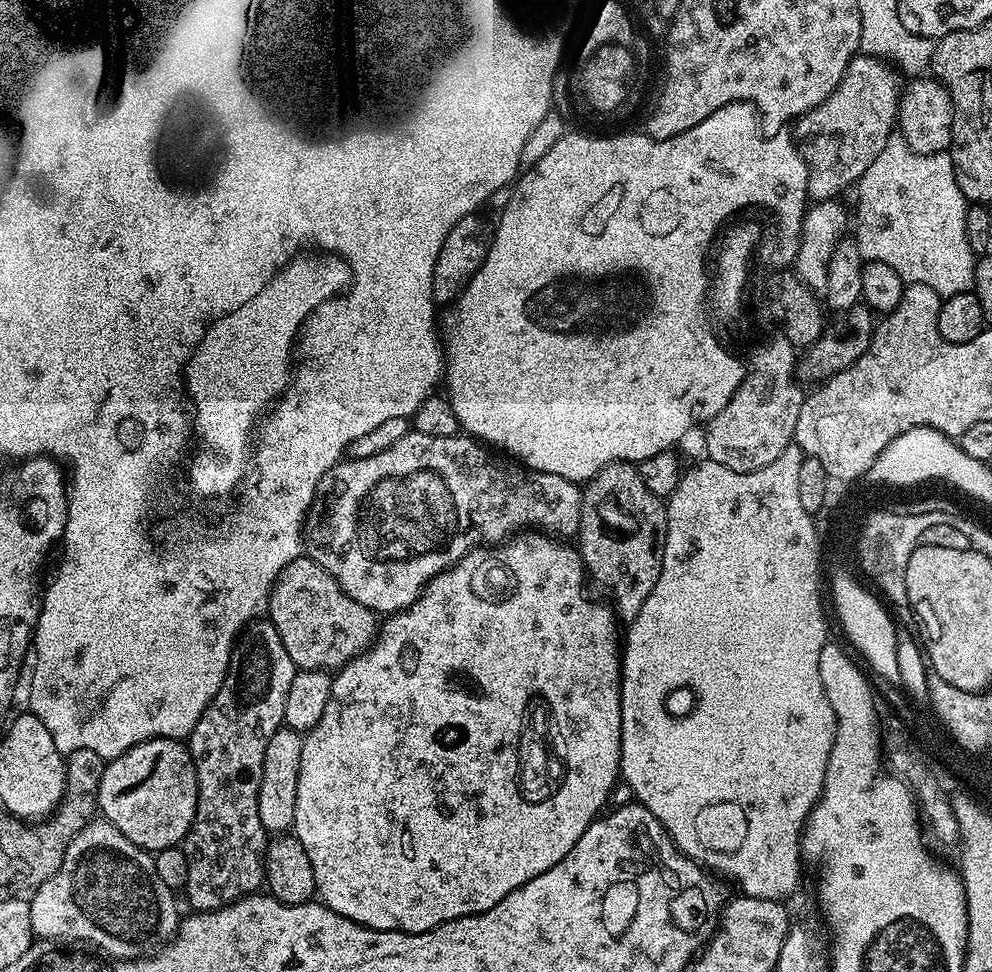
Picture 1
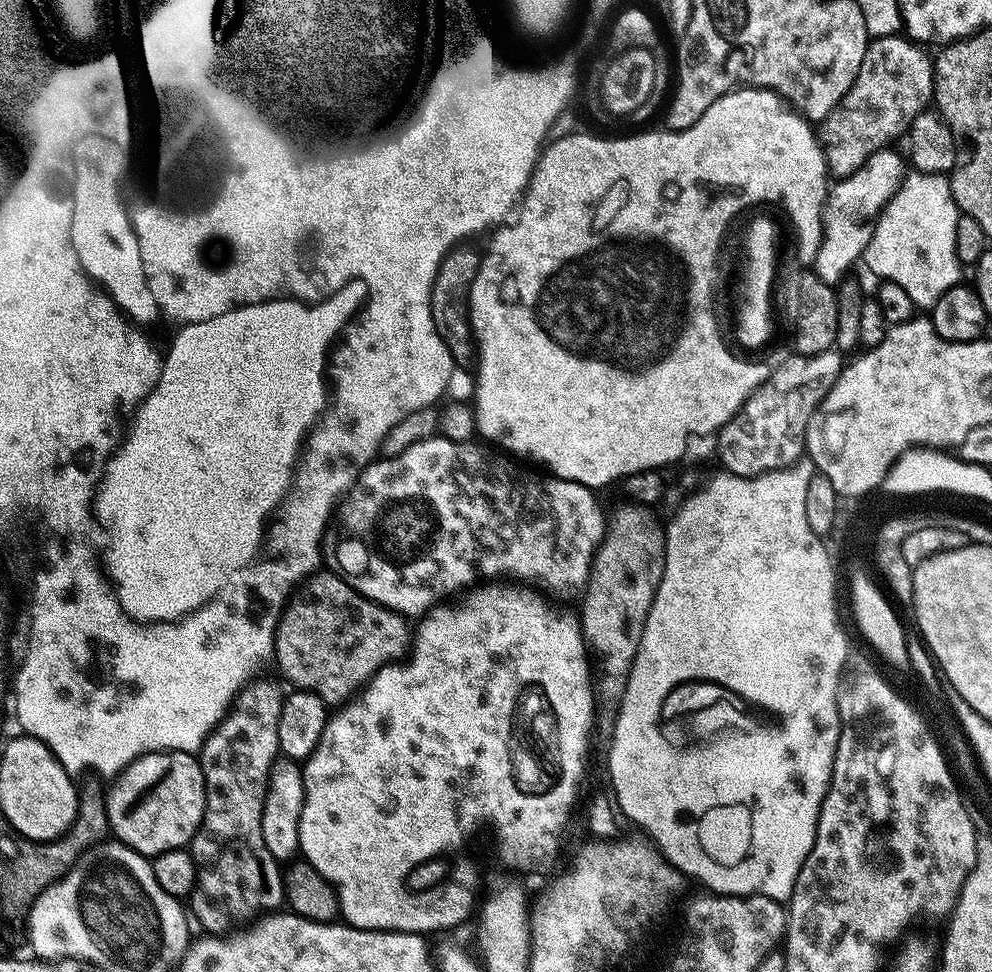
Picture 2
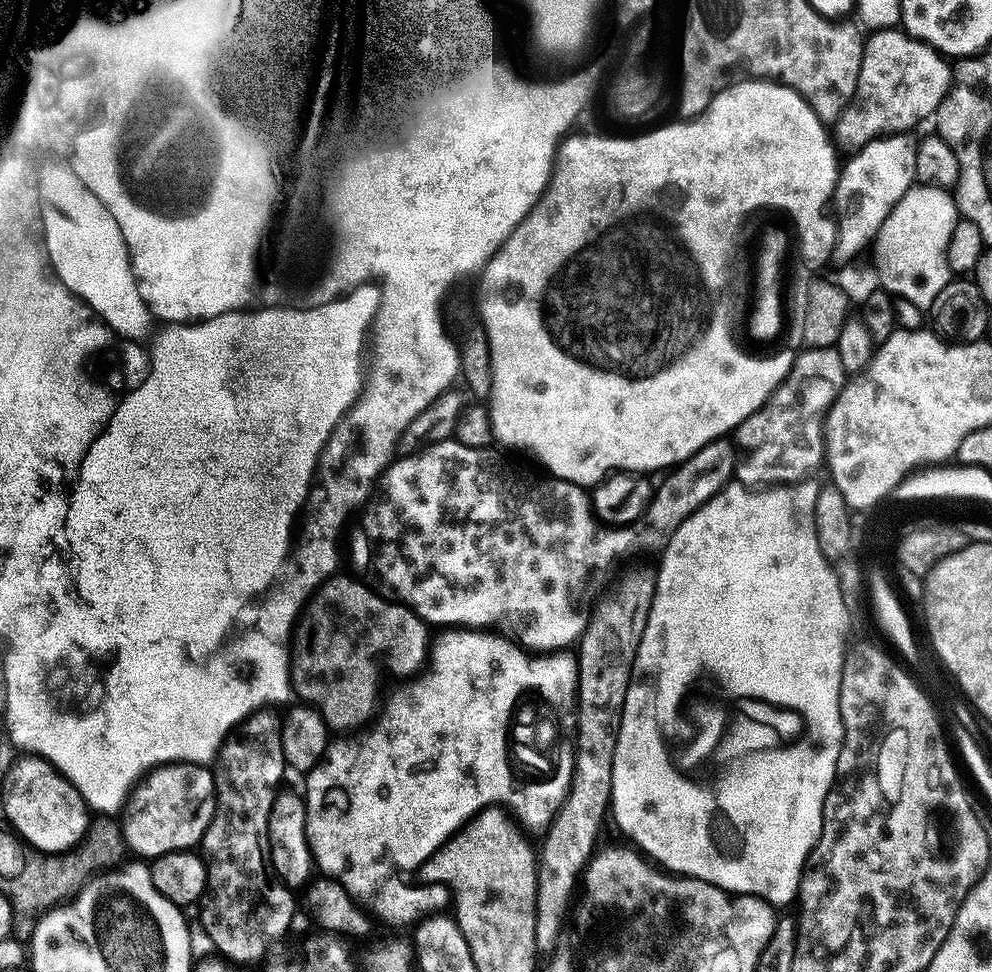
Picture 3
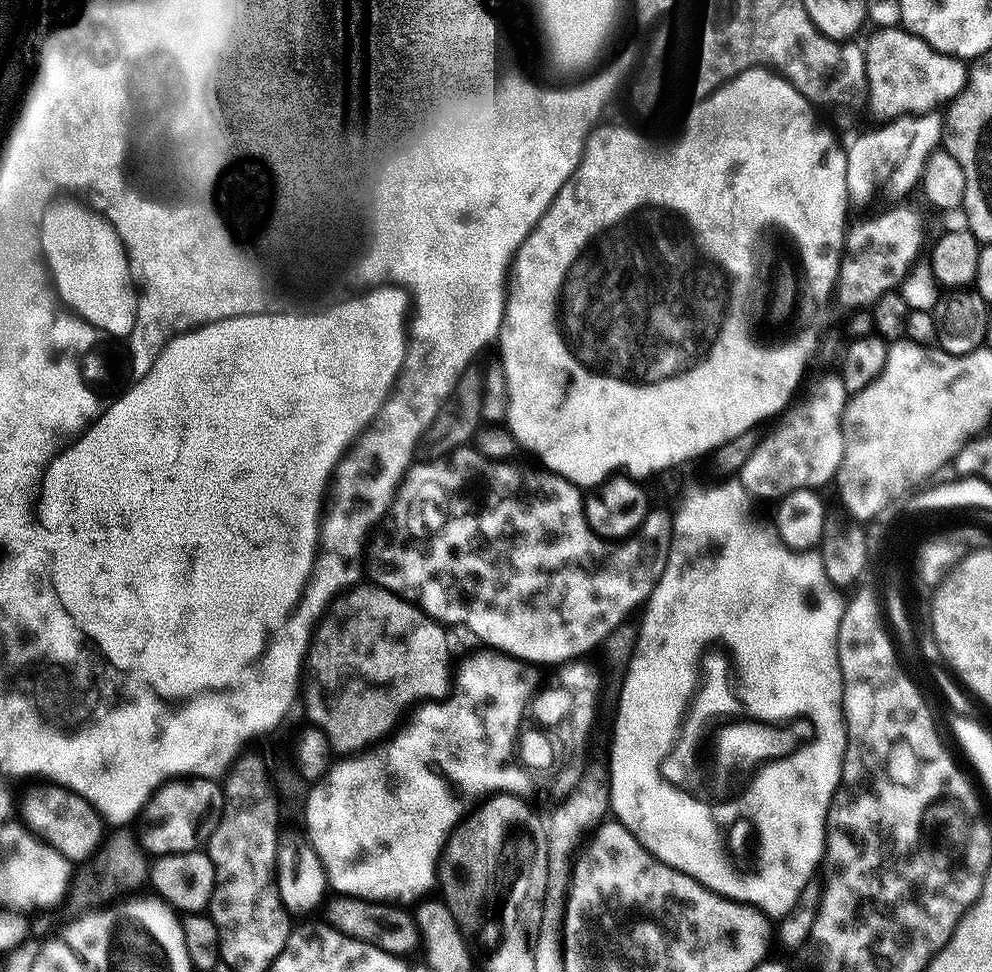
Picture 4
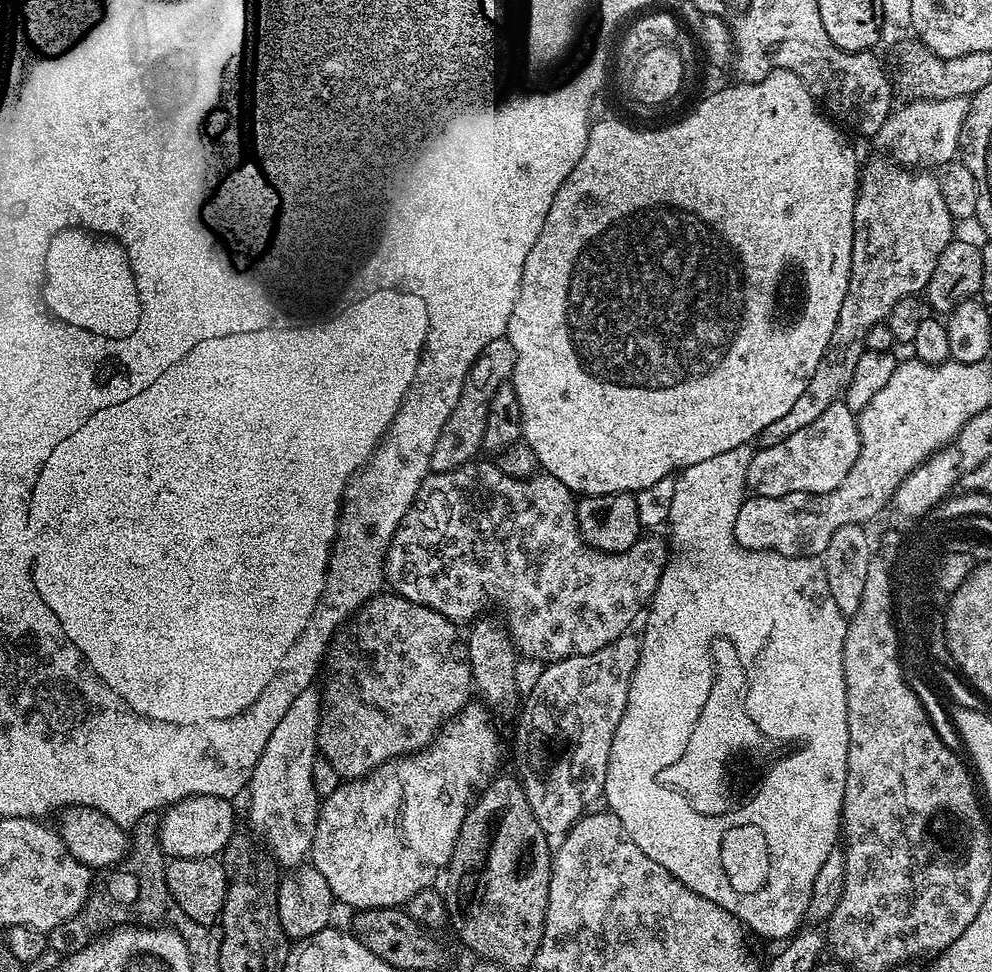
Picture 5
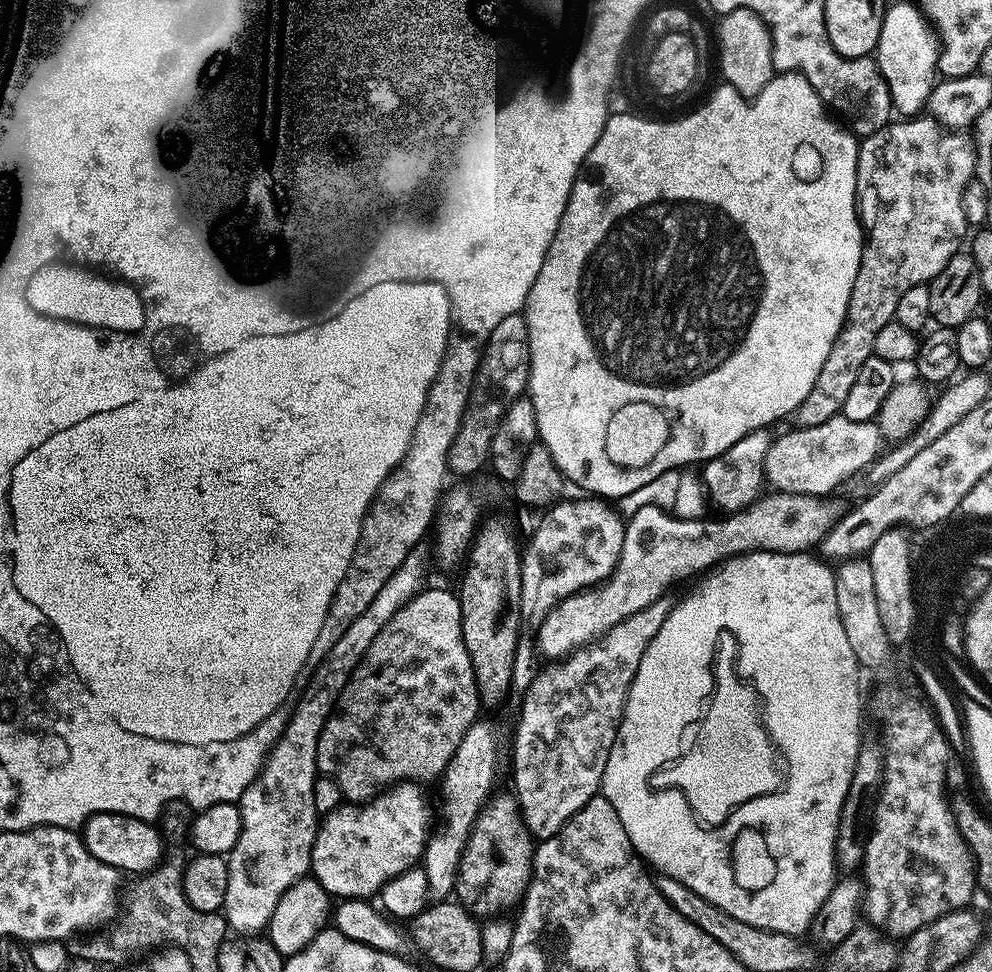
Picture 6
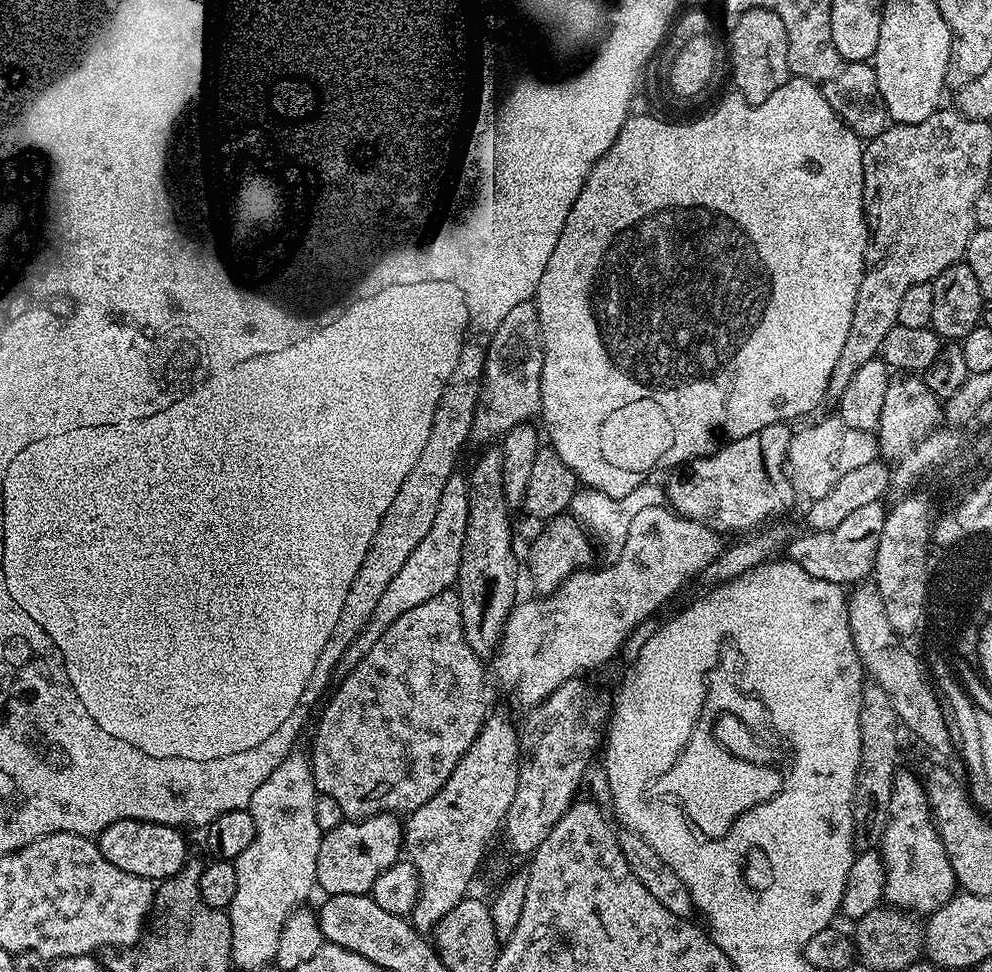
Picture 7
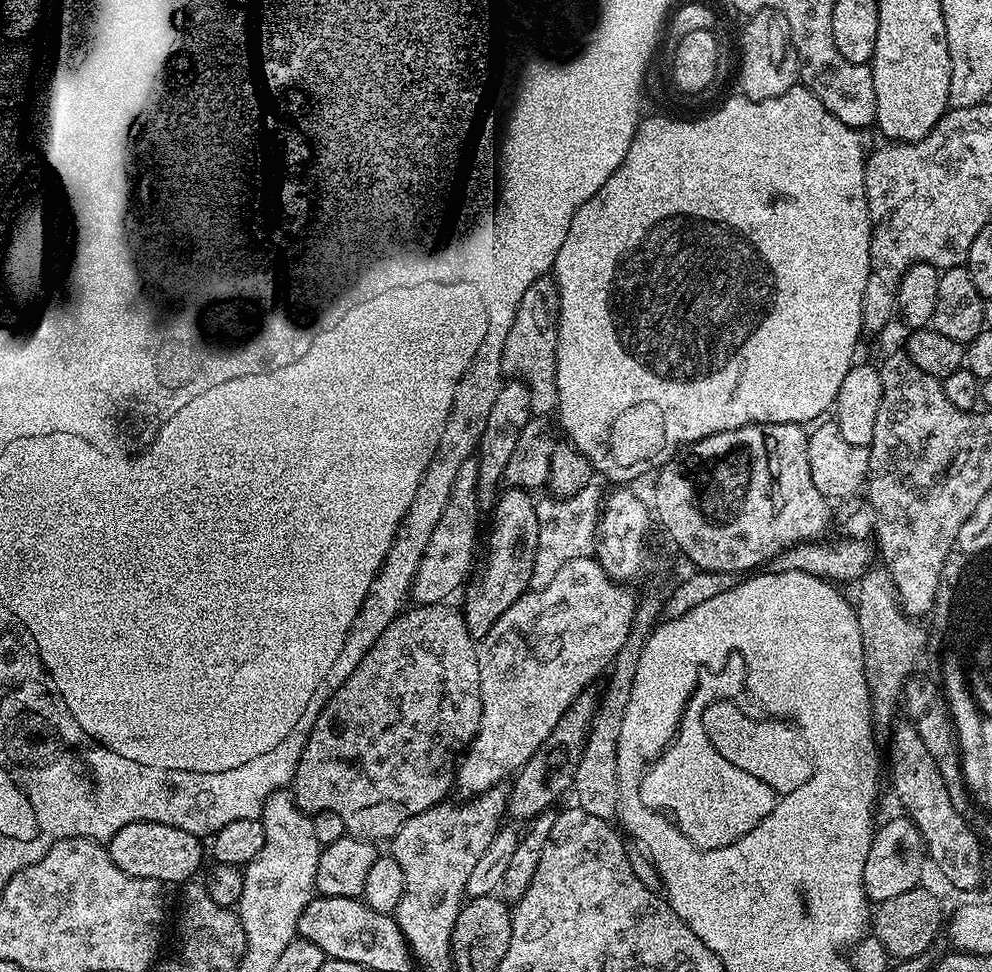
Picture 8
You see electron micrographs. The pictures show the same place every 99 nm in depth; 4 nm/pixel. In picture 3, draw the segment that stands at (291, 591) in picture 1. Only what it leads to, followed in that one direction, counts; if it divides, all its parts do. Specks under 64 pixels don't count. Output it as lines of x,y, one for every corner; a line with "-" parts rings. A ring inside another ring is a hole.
337,574
324,581
324,583
312,593
307,604
304,605
290,637
290,675
292,677
292,691
297,697
300,696
299,699
307,704
309,708
318,709
324,721
327,722
329,729
336,734
344,734
349,730
359,729
361,726
367,725
369,721
373,719
374,713
378,708
378,700
376,704
376,695
380,692
380,679
383,678
384,671
386,671
387,668
392,672
397,672
400,676
404,676
400,678
411,678
425,667
430,651
430,635
428,636
430,628
429,625
421,620
418,613
406,607
405,604
399,603
395,599
381,594
375,587
365,583
363,579
357,578
355,575
352,576

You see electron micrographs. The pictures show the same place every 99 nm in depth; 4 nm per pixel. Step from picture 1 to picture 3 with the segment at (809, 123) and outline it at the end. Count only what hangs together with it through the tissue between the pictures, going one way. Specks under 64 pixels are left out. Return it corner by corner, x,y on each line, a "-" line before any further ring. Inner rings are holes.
885,28
873,31
864,41
862,70
858,74
856,94
844,113
834,121
835,143
841,149
859,150
865,148
871,140
879,140
893,134
911,133
911,128
919,120
924,120
927,116
928,119
935,117
938,106
944,101
944,96
952,84
953,71
953,65
935,48
923,44
921,40
915,40
903,30

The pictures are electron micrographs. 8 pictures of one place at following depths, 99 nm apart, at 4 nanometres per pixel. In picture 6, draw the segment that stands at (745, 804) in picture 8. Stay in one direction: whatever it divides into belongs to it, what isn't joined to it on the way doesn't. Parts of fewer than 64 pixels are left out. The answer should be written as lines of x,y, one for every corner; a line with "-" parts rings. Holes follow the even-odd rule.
718,668
713,672
713,692
695,729
689,750
687,747
679,760
657,769
649,780
649,787
655,791
680,790
686,796
685,803
696,818
708,826
723,824
733,809
761,797
766,791
776,790
777,780
781,777
781,769
772,760
771,748
768,748
767,740
759,728
754,713
755,699
751,695
746,696
748,688
741,681
743,682
741,675
733,668

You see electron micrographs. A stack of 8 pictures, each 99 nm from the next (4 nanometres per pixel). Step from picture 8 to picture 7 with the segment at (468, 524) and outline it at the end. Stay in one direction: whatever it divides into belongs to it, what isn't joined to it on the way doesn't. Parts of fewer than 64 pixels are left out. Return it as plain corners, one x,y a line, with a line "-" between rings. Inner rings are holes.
453,474
442,489
442,498
438,502
438,514
434,514
434,526
430,526
430,534
426,534
426,538
422,538
422,542
418,542
418,546
414,546
410,558
406,558
406,566
402,566
402,570
398,570
398,574
394,574
394,578
390,581
390,586
386,586
382,598
378,598
378,606
374,608
374,614
370,614
370,618
364,629
358,634
358,638
354,638
354,642
350,642
350,646
338,657
339,663
344,663
345,669
353,668
358,662
362,662
362,658
366,658
366,654
370,654
370,650
374,650
374,642
378,642
378,638
382,638
382,634
386,634
386,630
390,630
390,626
394,626
394,622
398,618
402,618
402,614
406,614
406,610
414,610
414,606
422,606
422,602
430,602
430,598
449,591
459,581
467,521
468,482
463,475

